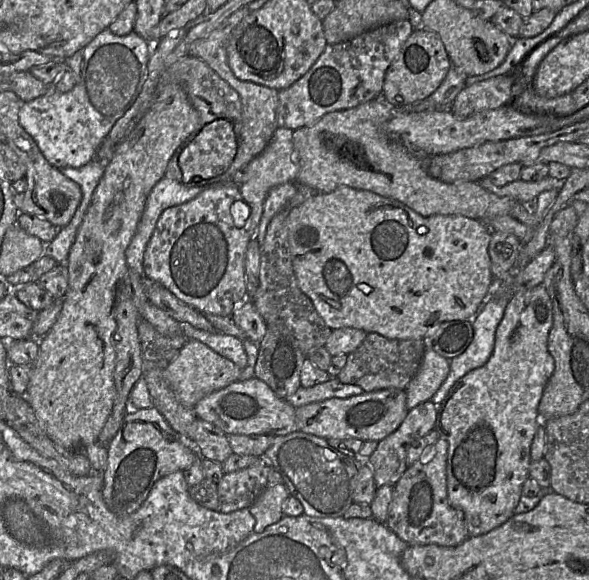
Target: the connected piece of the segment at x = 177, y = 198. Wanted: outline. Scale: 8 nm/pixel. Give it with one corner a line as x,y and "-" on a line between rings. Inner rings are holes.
166,177
154,186
147,197
136,232
125,251
130,270
144,277
144,253
162,212
169,207
192,200
211,186
187,186

